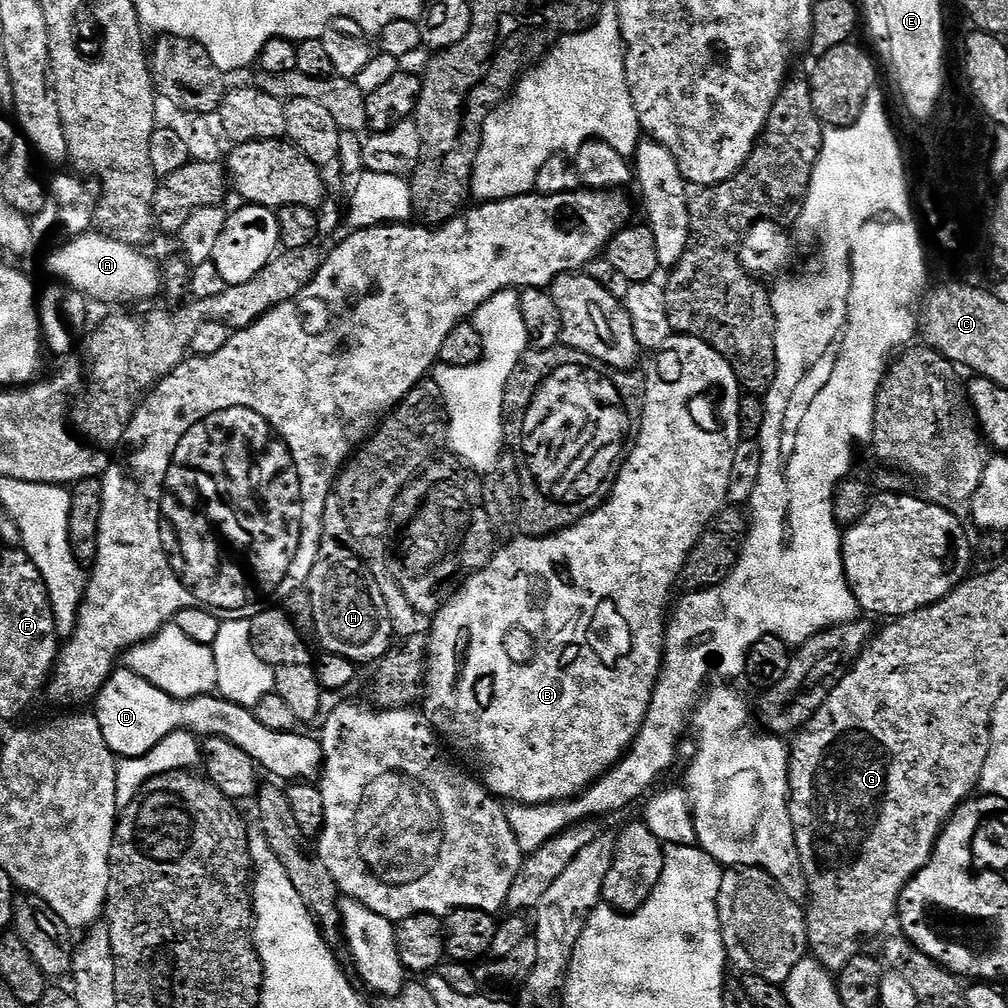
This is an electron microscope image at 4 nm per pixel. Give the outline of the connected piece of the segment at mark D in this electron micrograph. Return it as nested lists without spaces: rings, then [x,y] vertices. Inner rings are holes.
[[[116,670],[94,701],[94,715],[102,726],[106,746],[110,746],[110,750],[120,758],[144,756],[172,732],[184,729],[200,738],[221,736],[234,742],[234,746],[246,750],[246,754],[250,754],[250,758],[263,771],[265,768],[270,775],[285,782],[308,782],[312,780],[312,775],[315,777],[321,771],[325,759],[319,739],[300,736],[299,731],[266,730],[253,711],[243,708],[235,699],[219,700],[218,697],[216,694],[196,696],[181,703],[146,678],[127,670]]]

